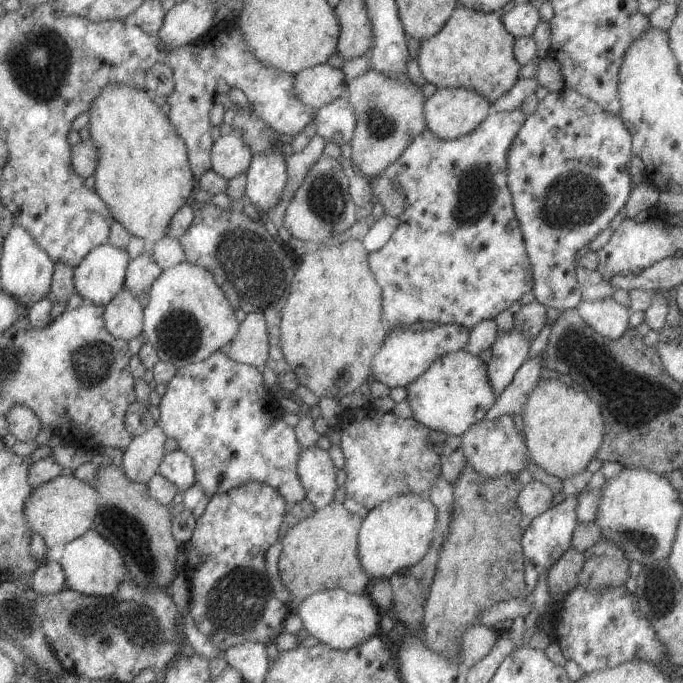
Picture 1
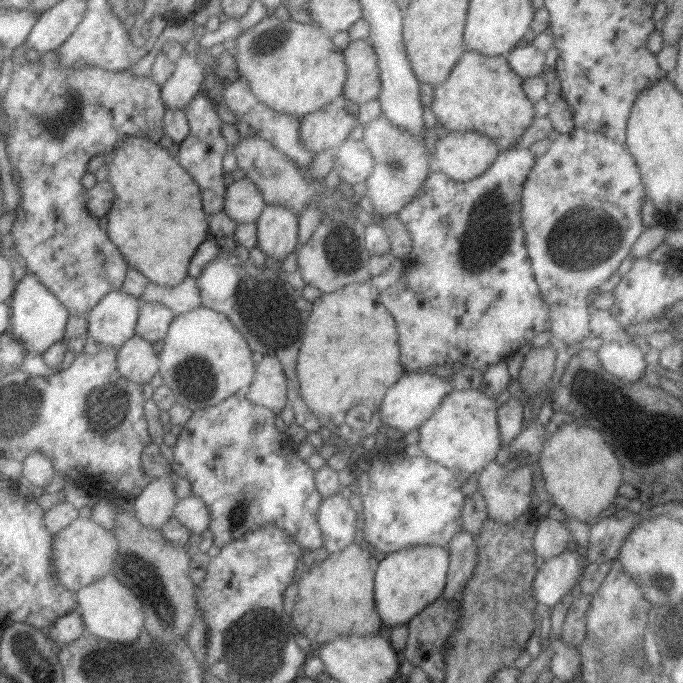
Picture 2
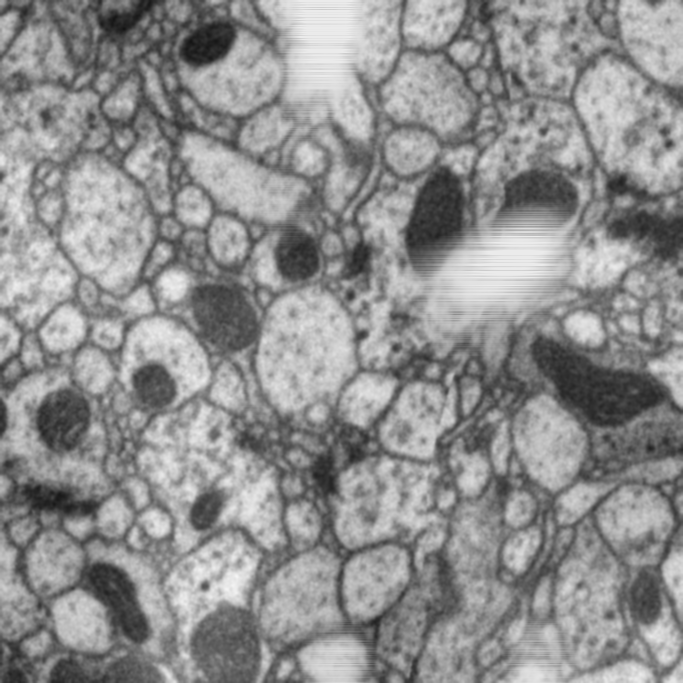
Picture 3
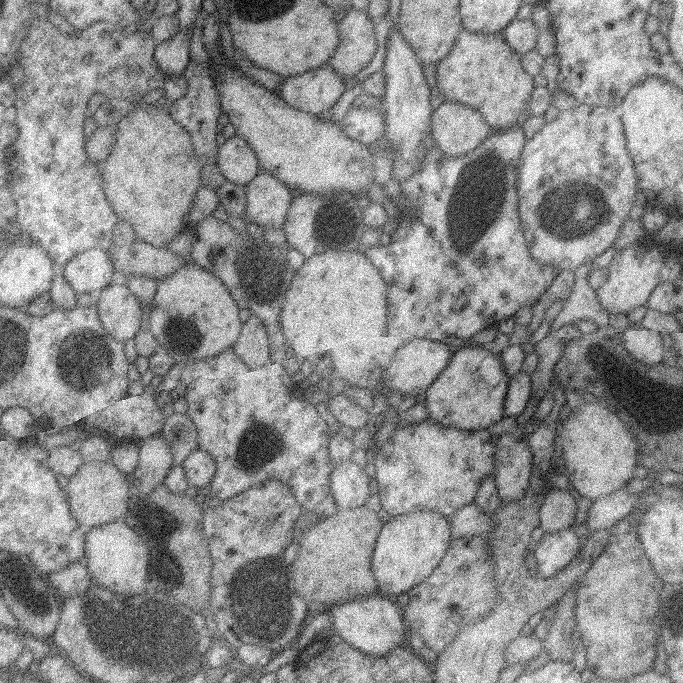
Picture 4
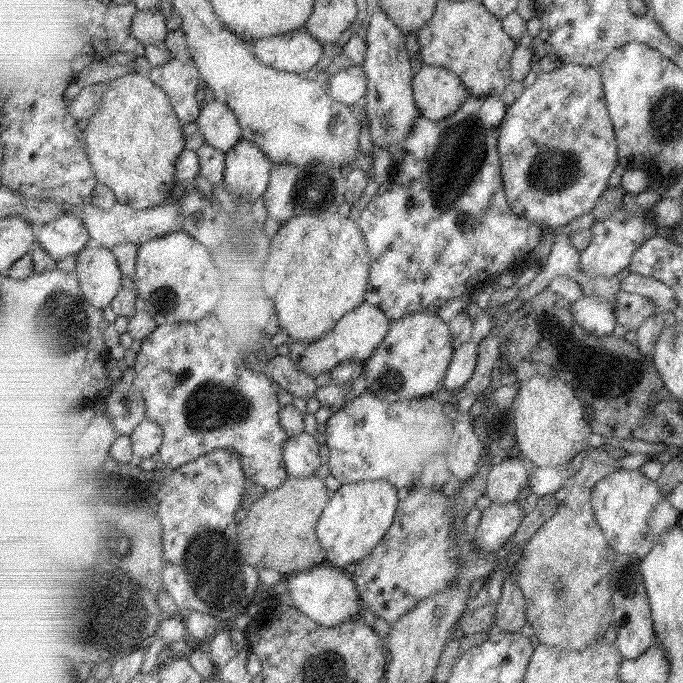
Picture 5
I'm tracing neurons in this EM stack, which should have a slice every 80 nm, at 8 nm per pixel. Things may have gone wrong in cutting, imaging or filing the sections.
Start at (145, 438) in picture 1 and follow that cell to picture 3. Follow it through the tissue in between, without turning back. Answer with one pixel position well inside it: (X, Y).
(116, 516)

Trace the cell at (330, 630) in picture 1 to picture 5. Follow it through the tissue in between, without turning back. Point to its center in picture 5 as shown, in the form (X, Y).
(325, 594)

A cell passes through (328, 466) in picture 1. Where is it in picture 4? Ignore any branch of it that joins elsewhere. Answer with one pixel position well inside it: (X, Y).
(350, 486)

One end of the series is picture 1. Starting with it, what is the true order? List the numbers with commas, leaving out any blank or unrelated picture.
1, 2, 3, 4, 5

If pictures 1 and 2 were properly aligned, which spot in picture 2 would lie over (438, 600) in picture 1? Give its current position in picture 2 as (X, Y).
(452, 639)

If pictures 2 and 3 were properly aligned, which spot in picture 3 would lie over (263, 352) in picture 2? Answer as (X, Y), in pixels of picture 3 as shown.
(217, 353)

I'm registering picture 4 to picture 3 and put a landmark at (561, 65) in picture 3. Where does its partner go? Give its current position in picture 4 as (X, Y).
(610, 76)

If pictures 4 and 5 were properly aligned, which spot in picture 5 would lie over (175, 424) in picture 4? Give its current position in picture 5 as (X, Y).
(121, 390)

